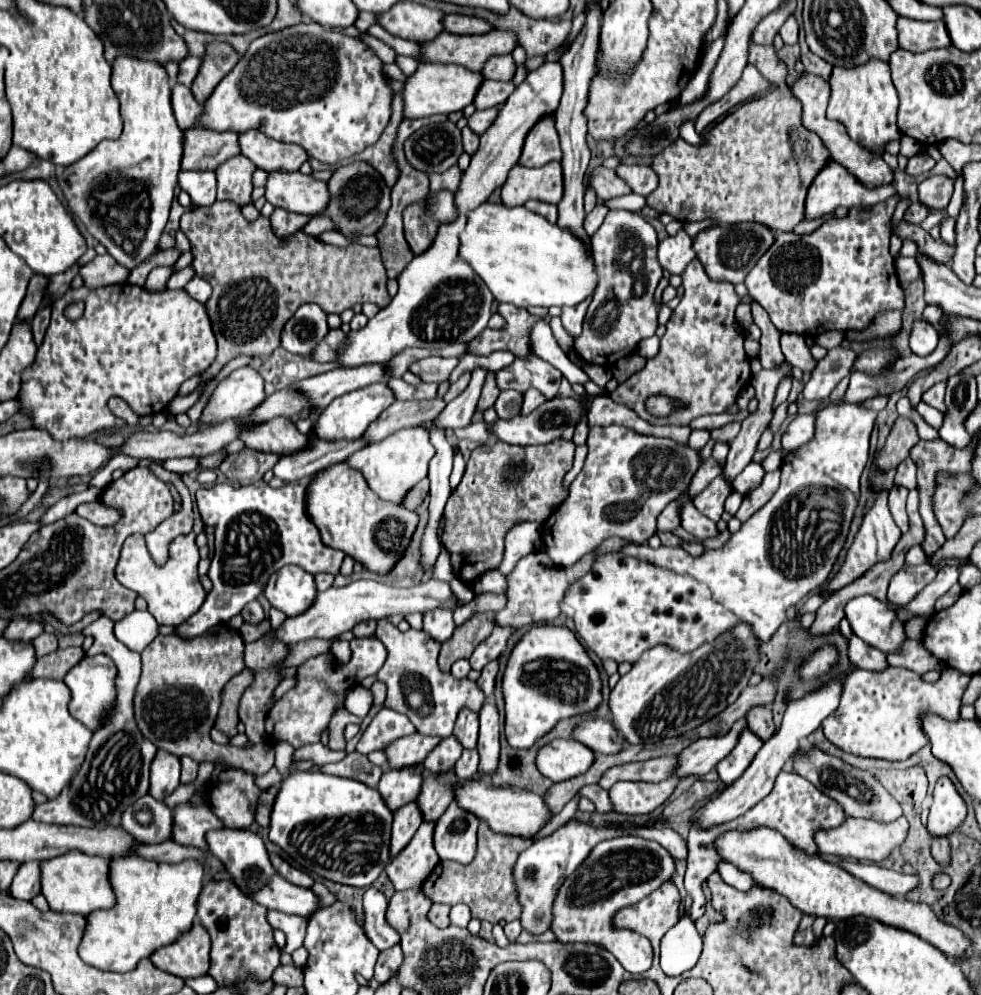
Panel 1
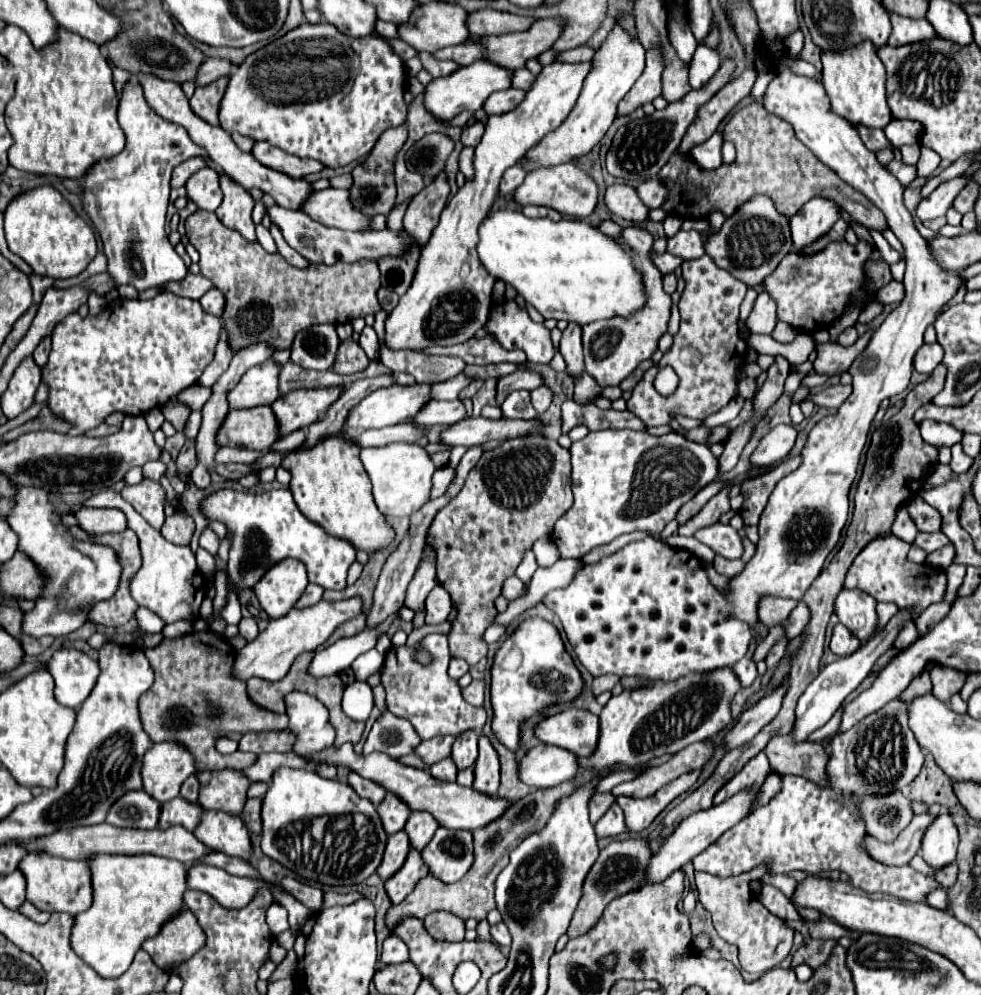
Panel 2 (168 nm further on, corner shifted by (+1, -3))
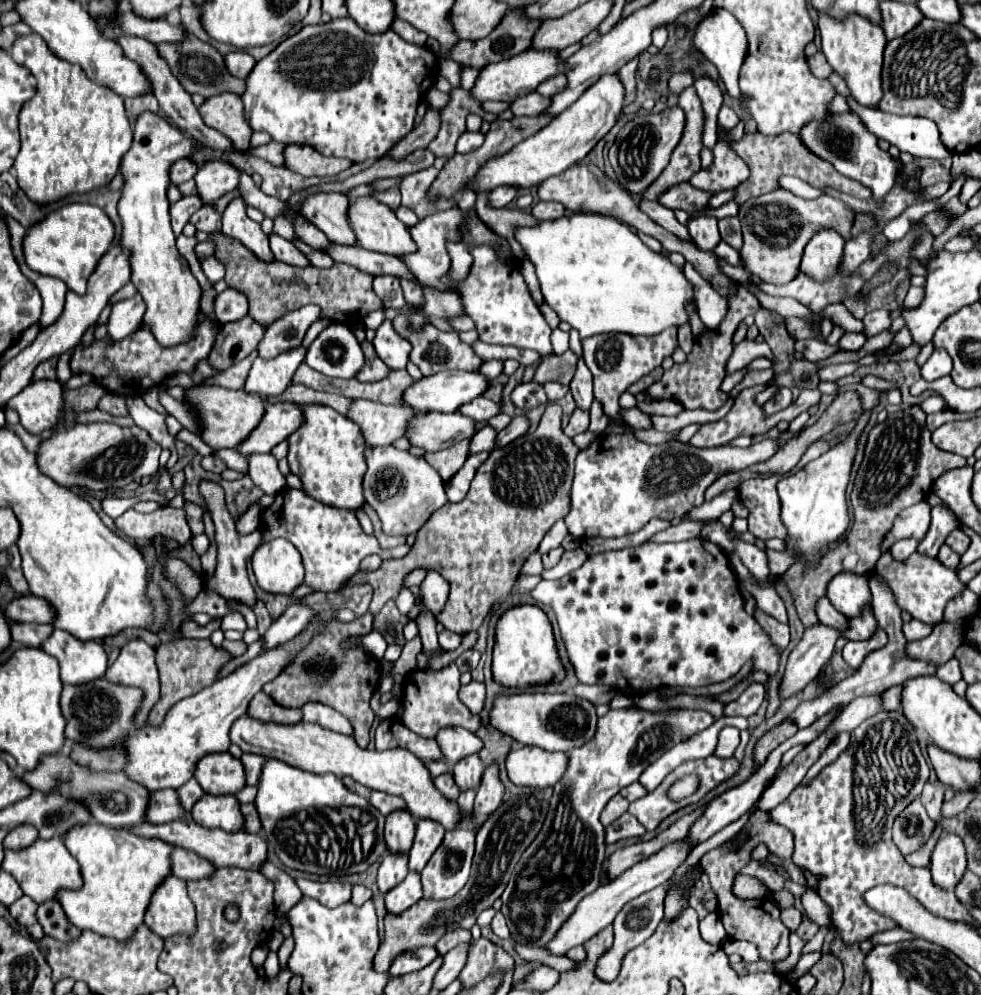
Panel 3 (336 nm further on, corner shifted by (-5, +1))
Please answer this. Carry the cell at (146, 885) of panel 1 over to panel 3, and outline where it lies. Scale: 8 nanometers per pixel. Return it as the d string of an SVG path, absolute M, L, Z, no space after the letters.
M97 822L75 824L75 828L63 836L63 842L81 866L83 888L59 890L59 896L55 900L61 904L61 908L77 928L91 930L99 936L109 936L117 940L129 938L135 932L135 928L143 924L143 916L151 900L151 894L171 874L171 846L163 840L143 840L141 836L135 836L125 828L109 828Z

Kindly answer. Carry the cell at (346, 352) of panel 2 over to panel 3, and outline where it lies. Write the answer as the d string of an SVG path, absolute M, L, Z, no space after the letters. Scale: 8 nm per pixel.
M365 340L361 344L363 348L363 354L365 354L365 366L363 370L357 374L357 378L361 382L373 382L373 380L383 380L383 376L389 374L389 368L379 360L379 356L375 354L375 348L369 340Z

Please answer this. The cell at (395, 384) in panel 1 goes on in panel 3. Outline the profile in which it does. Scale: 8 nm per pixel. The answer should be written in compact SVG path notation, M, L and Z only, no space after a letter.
M489 360L483 362L479 371L487 378L497 378L503 372L503 362L501 360Z

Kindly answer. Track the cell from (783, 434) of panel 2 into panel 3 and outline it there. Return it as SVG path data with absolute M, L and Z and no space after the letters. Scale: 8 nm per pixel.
M633 434L599 436L577 456L571 510L565 516L565 524L575 538L585 540L593 536L609 538L637 532L649 518L663 518L669 522L681 520L691 508L705 502L703 494L715 478L769 460L775 452L777 440L771 438L763 438L749 448L693 448L675 440L661 446L649 446L639 442Z

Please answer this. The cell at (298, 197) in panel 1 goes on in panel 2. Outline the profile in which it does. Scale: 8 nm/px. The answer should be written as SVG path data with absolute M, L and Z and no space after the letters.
M337 188L313 190L307 196L305 204L301 204L301 212L321 222L323 226L335 226L339 230L361 232L367 230L369 226L369 218L365 218L359 210L351 206L347 190Z

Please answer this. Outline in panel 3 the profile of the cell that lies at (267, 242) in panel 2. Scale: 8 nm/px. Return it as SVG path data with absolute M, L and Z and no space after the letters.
M273 234L273 236L269 236L269 242L271 242L271 250L275 254L275 260L291 264L291 266L297 266L297 268L311 266L307 256L299 248L295 248L295 244L291 244L289 240L283 240L281 236Z

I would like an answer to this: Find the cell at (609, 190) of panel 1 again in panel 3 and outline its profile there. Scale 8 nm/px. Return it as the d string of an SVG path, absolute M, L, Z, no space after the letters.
M647 200L639 202L639 208L641 208L641 210L643 210L643 212L653 220L653 222L657 222L657 224L659 224L659 226L663 226L665 230L673 232L677 238L693 242L693 240L691 240L691 236L689 236L689 232L687 232L687 226L683 226L683 224L679 224L679 222L677 222L677 218L675 218L673 210L669 210L669 208L665 208L665 206L661 206L659 202L647 202Z

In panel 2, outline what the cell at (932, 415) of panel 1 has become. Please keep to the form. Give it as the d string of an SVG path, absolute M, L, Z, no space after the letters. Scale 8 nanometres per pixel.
M923 420L921 422L921 436L931 446L953 446L961 440L963 432L955 430L951 424L937 422L937 420Z

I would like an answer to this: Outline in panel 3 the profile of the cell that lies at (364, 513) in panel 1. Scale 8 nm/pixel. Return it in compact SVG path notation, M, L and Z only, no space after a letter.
M305 404L303 406L305 424L295 430L287 442L289 442L289 466L295 476L301 478L305 494L337 508L349 508L357 510L363 506L363 474L367 470L363 452L365 452L365 440L359 432L359 426L355 426L347 416L335 412L329 406L323 404Z

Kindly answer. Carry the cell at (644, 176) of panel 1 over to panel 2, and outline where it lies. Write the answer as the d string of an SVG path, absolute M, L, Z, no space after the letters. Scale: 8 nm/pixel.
M647 180L647 182L641 182L637 186L637 194L641 198L641 202L649 208L659 208L667 196L667 190L663 184L659 184L657 180Z

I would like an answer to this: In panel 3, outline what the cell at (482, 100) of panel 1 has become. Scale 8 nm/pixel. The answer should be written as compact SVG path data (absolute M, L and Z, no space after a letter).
M531 92L527 96L521 96L519 100L511 102L511 110L515 116L539 116L545 112L551 104L551 98L543 98L537 92Z

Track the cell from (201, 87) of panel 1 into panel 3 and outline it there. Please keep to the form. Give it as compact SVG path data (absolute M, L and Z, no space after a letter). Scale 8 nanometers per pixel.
M225 92L215 98L207 98L199 108L199 114L207 126L219 130L231 140L233 150L249 152L253 130L245 120L243 102L239 96Z

